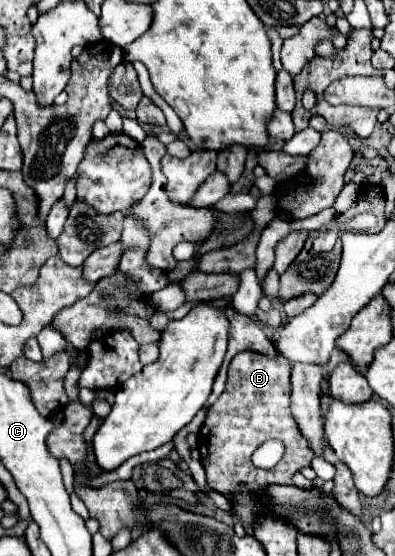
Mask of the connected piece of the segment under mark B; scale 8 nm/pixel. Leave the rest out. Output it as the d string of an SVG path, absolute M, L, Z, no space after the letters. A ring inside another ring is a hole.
M238 352L232 358L226 390L206 410L206 420L198 432L198 450L208 486L224 496L236 492L242 482L254 490L268 484L292 484L292 474L310 466L314 454L304 438L300 438L300 430L296 430L290 414L290 364L286 358L264 358L260 352ZM270 438L282 440L286 452L272 470L260 470L252 464L250 456Z

